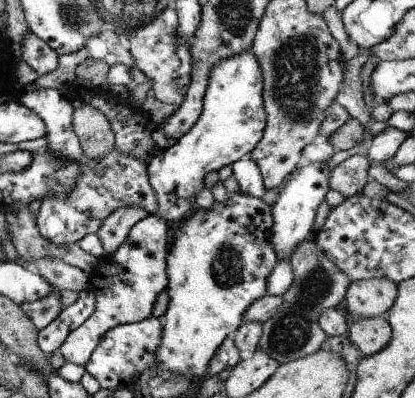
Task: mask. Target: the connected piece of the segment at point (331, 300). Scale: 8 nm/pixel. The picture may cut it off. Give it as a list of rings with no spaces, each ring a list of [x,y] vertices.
[[[306,239],[303,243],[300,243],[292,253],[289,262],[296,275],[293,276],[290,288],[282,295],[283,303],[281,307],[277,308],[276,312],[267,321],[262,323],[262,336],[258,345],[259,350],[265,350],[280,364],[305,357],[321,349],[325,333],[319,325],[318,317],[329,308],[342,307],[346,298],[346,291],[351,282],[345,273],[337,269],[332,259],[329,259],[327,255],[322,254],[316,248],[316,243],[313,239]]]

